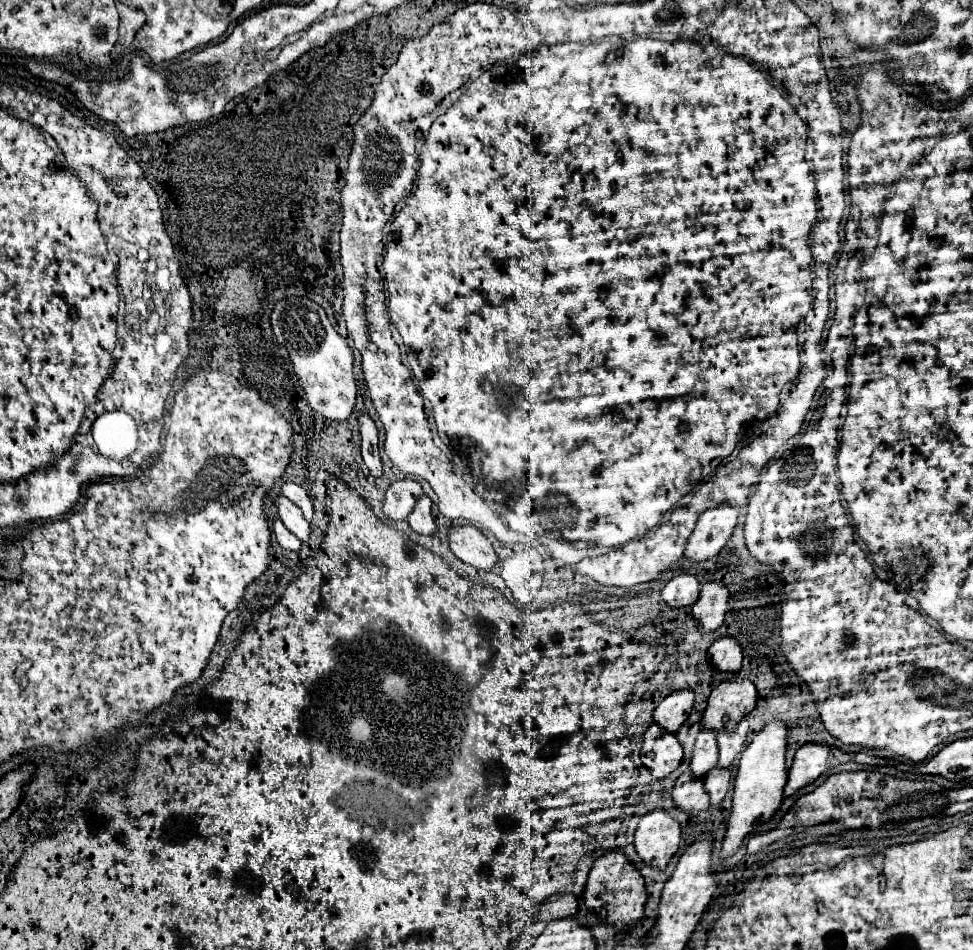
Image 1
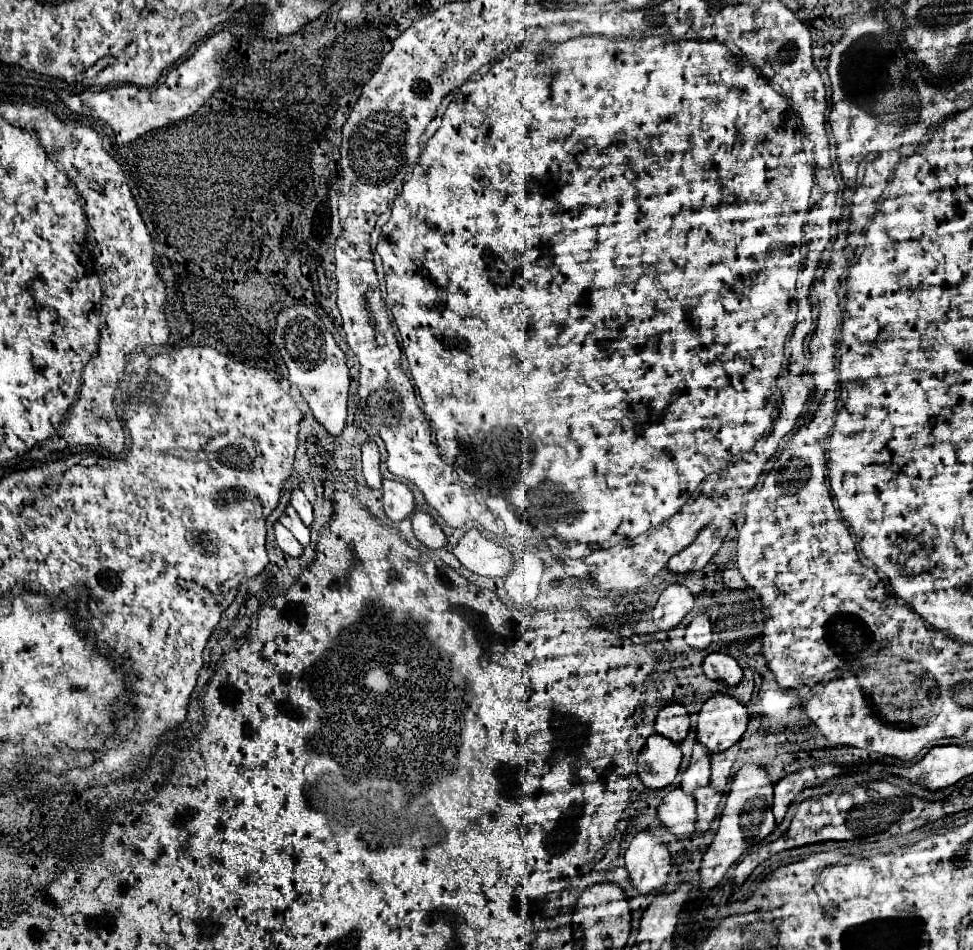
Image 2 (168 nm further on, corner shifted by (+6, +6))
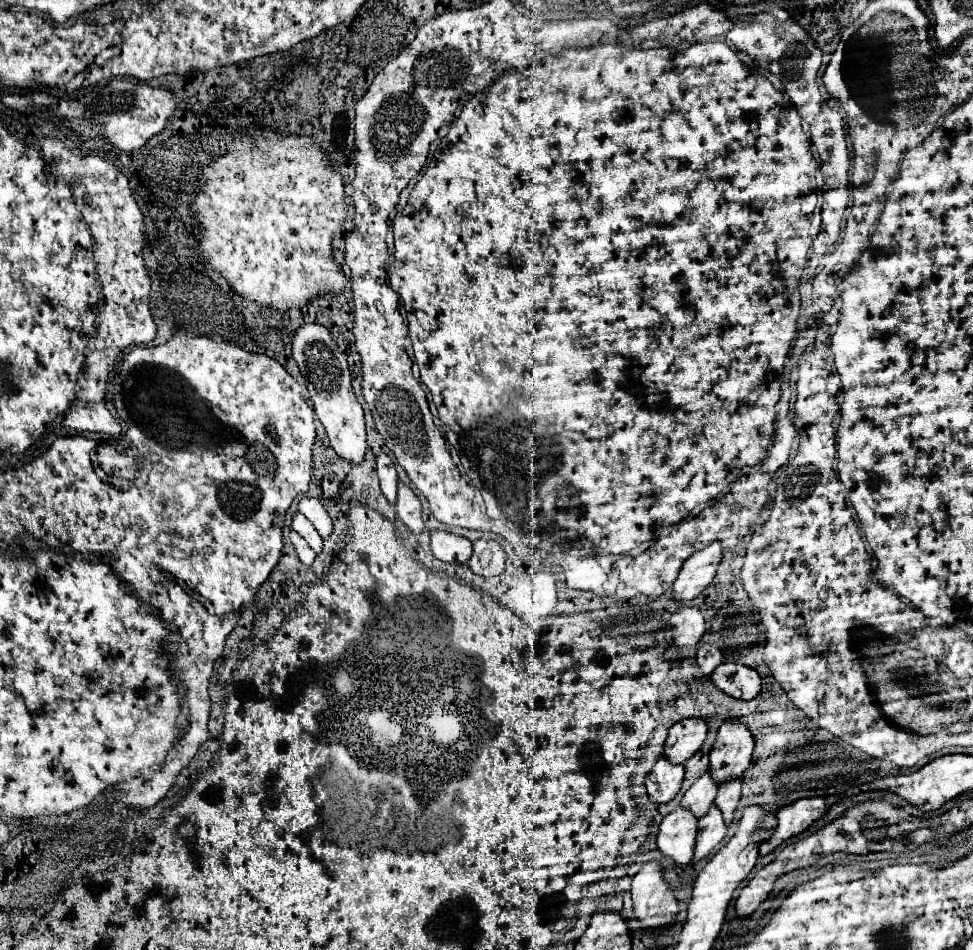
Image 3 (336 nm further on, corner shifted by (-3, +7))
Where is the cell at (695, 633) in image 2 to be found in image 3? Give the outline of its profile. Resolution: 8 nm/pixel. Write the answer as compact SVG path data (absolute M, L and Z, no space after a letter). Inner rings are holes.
M700 641L696 661L702 669L702 675L710 677L712 669L716 669L716 665L720 665L720 661L724 661L724 655L722 655L720 647L714 641Z

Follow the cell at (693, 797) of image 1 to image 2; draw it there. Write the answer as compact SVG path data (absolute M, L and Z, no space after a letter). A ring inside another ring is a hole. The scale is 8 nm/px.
M681 788L669 792L657 806L657 818L677 838L691 838L695 832L695 800Z

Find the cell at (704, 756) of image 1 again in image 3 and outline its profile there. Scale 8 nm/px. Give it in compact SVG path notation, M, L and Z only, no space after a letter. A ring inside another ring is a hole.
M706 771L704 775L700 775L694 785L684 793L682 797L682 805L692 809L692 813L696 817L704 815L708 811L708 807L714 803L714 797L718 793L718 785L716 781L712 779L712 773Z

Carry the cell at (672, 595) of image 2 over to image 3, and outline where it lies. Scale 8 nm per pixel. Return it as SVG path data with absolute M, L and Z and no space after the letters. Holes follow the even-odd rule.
M680 607L668 619L666 629L670 629L670 643L690 647L702 639L706 631L706 621L698 607Z

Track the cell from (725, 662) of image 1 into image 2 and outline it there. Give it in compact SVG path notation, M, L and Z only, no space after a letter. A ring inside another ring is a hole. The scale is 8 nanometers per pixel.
M721 652L707 654L707 658L703 662L703 672L707 678L721 680L729 686L737 686L743 678L743 670L737 664L737 660L731 658L729 654L721 654Z

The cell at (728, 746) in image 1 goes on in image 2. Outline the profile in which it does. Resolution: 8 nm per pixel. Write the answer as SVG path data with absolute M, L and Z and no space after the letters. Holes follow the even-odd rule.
M737 746L721 752L721 754L713 754L711 758L711 786L719 792L725 792L725 786L729 782L731 776L731 766L737 758Z

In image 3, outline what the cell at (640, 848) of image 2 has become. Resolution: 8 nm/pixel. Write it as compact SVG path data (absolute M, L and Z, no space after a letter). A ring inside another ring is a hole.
M646 861L642 869L632 877L632 899L634 899L634 917L640 919L642 929L656 929L672 923L680 911L680 901L674 897L670 883L664 879L666 869L658 861Z

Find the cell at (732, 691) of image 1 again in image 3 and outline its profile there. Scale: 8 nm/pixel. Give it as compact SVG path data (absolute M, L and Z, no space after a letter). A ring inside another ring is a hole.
M738 717L724 719L710 749L710 773L716 777L716 783L728 777L742 777L750 765L752 749L754 737L750 729Z

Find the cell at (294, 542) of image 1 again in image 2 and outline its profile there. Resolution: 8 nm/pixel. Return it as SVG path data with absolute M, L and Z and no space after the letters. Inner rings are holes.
M277 522L277 524L273 526L273 530L275 530L277 544L279 544L279 548L281 548L285 554L289 554L289 556L293 556L293 558L297 558L297 556L303 554L303 546L291 536L291 532L289 532L283 524Z

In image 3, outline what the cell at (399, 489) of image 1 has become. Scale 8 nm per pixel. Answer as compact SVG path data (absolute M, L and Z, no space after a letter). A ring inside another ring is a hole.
M402 481L398 483L398 497L396 497L394 509L396 509L396 515L412 533L420 533L424 529L422 515L420 515L420 499Z

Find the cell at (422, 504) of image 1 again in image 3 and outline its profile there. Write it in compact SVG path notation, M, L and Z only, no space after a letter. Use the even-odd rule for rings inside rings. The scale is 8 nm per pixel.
M430 531L432 553L446 563L466 563L472 555L472 543L446 531Z

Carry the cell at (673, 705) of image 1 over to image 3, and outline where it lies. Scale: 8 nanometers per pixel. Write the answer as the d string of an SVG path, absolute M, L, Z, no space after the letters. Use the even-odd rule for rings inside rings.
M688 717L674 723L664 743L664 755L674 763L684 763L688 757L692 757L692 753L696 753L696 749L700 749L706 731L706 723L696 717Z

